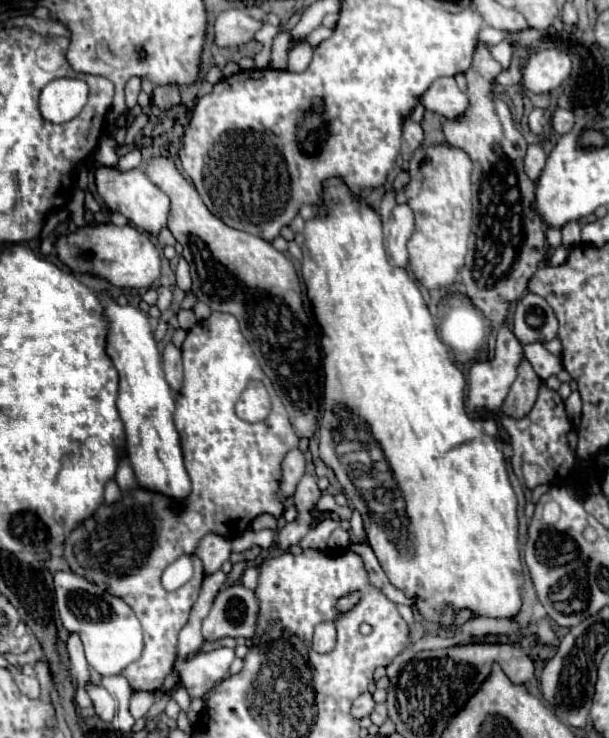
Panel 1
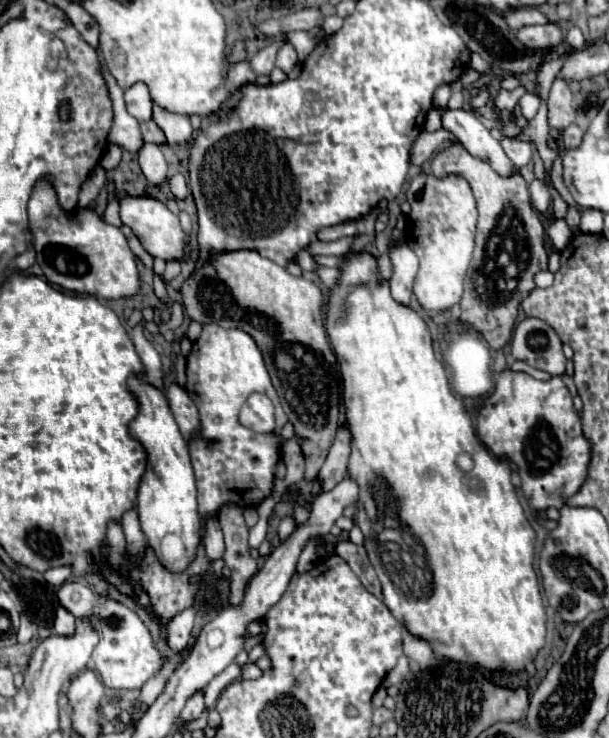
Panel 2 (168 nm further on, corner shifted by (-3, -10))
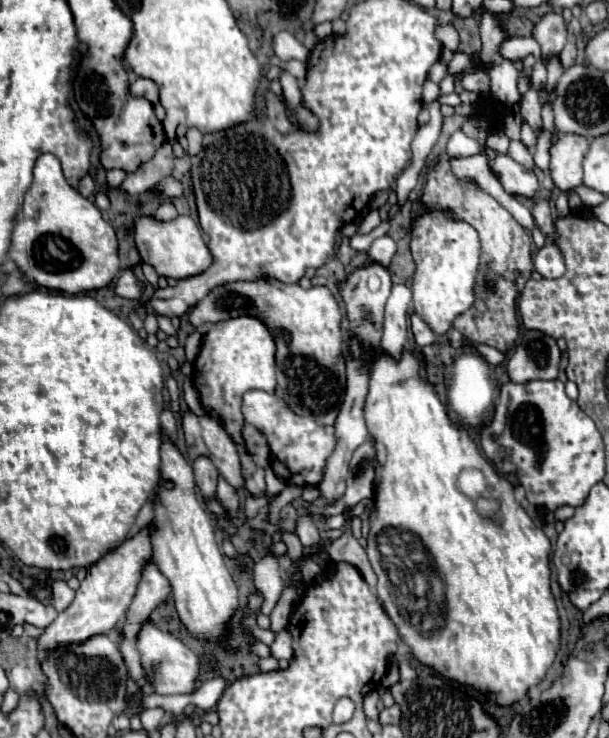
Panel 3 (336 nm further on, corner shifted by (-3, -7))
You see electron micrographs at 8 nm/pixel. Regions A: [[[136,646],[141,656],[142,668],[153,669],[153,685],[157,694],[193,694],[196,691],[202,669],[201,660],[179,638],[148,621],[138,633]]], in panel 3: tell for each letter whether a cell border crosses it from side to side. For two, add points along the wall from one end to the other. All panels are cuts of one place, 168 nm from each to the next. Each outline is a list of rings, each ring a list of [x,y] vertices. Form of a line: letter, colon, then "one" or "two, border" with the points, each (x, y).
A: one

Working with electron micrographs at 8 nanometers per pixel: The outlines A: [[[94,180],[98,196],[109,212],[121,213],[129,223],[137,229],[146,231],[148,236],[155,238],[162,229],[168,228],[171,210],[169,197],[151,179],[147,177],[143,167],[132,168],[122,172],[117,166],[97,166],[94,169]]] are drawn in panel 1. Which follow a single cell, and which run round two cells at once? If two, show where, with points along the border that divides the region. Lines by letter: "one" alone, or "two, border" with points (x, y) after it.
A: one

